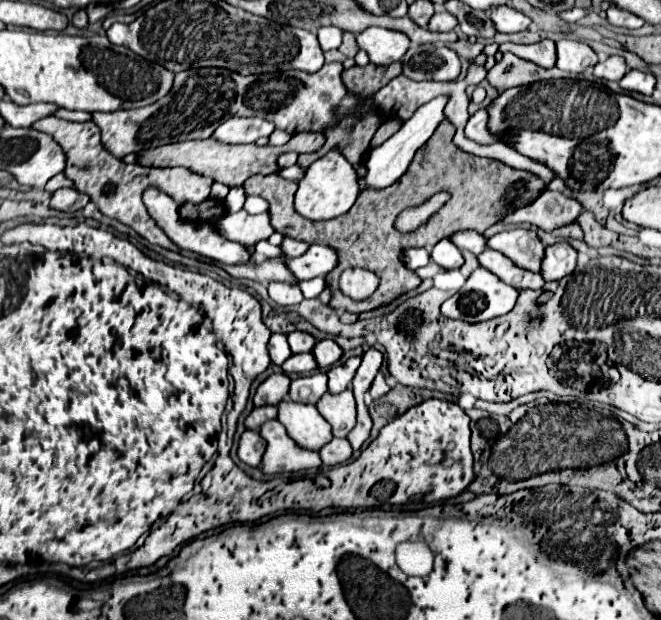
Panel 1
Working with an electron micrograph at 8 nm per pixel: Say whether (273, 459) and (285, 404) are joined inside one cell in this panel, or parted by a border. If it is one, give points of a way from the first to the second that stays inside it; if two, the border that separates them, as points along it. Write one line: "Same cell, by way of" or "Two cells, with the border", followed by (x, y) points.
Two cells, with the border (277, 420), (286, 428), (288, 437), (296, 445), (299, 445), (302, 449), (308, 449), (308, 451), (318, 452)

